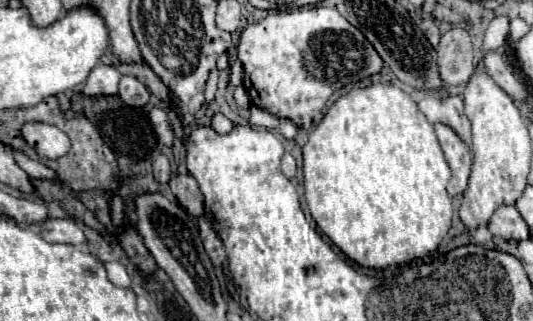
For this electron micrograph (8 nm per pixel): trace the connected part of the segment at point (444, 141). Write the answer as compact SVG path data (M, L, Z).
M436 122L434 130L436 130L436 136L438 136L440 146L444 150L446 162L452 170L448 194L458 196L466 190L466 184L468 184L468 176L470 176L470 168L472 168L472 150L466 142L460 140L460 136L450 126Z

